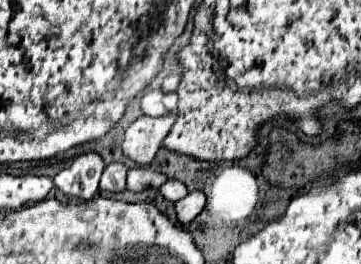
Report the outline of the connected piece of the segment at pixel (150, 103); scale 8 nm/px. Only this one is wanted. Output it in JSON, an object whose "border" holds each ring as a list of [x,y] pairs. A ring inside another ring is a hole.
{"border":[[[147,91],[141,99],[141,109],[145,115],[151,115],[151,117],[161,117],[161,115],[167,115],[169,109],[163,105],[163,97],[165,93],[163,91]]]}

